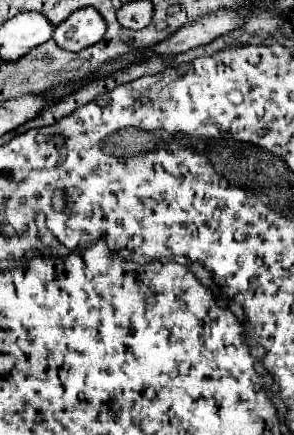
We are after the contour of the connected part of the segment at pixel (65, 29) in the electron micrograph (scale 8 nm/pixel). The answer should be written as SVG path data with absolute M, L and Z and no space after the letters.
M81 8L53 30L53 40L63 50L81 52L97 44L105 36L105 30L107 26L95 8Z

